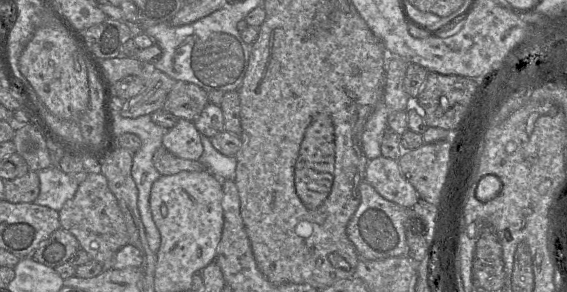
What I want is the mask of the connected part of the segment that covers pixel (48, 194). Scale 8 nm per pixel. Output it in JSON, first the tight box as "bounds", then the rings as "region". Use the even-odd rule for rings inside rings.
{"bounds":[34,166,90,212],"region":[[[58,166],[38,171],[40,193],[34,203],[59,212],[66,201],[74,197],[80,183],[90,173],[80,172],[75,176],[64,173]]]}

